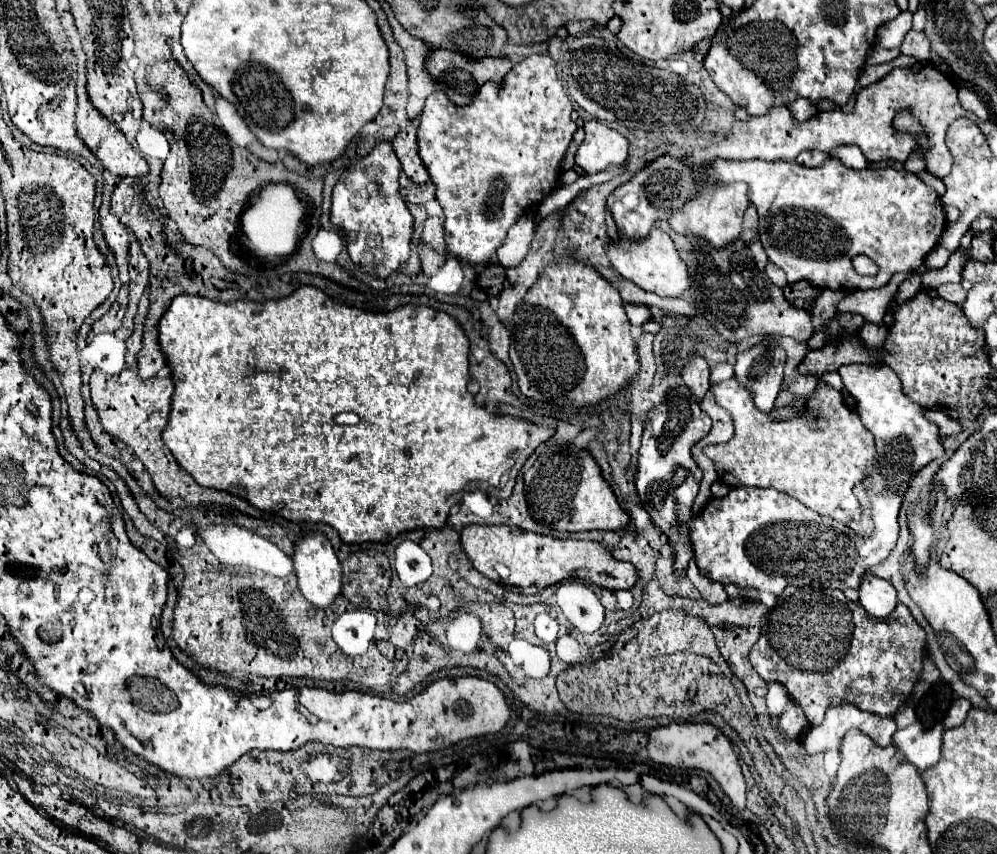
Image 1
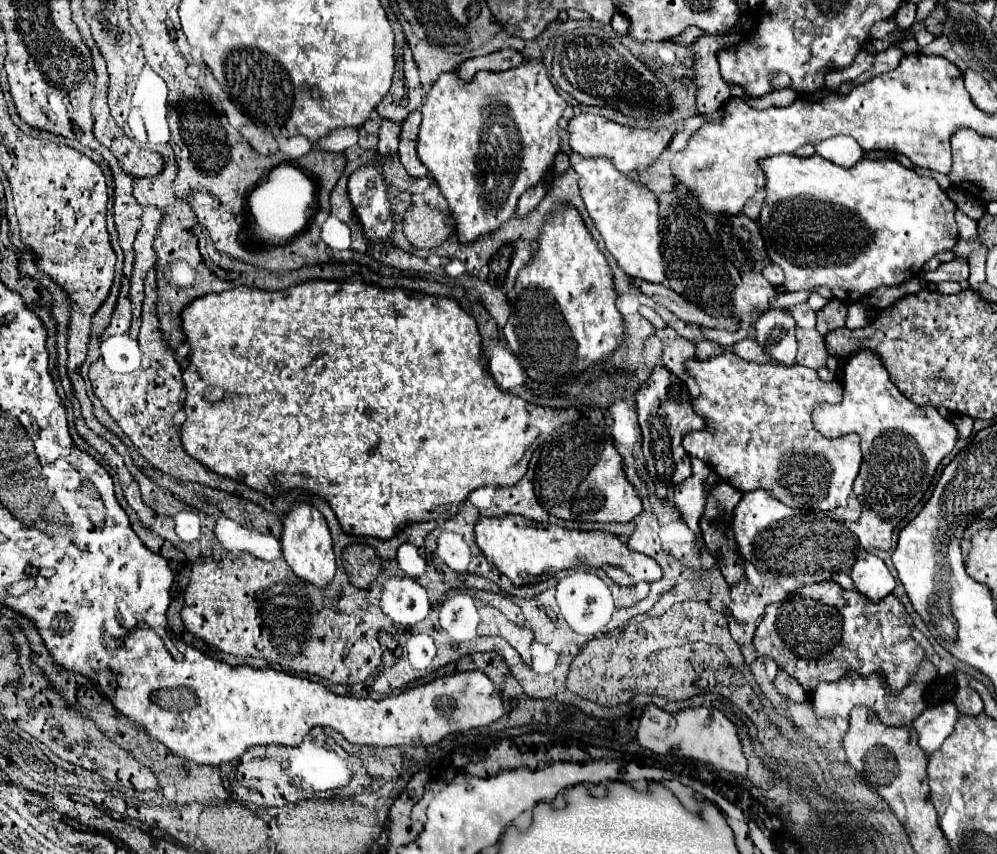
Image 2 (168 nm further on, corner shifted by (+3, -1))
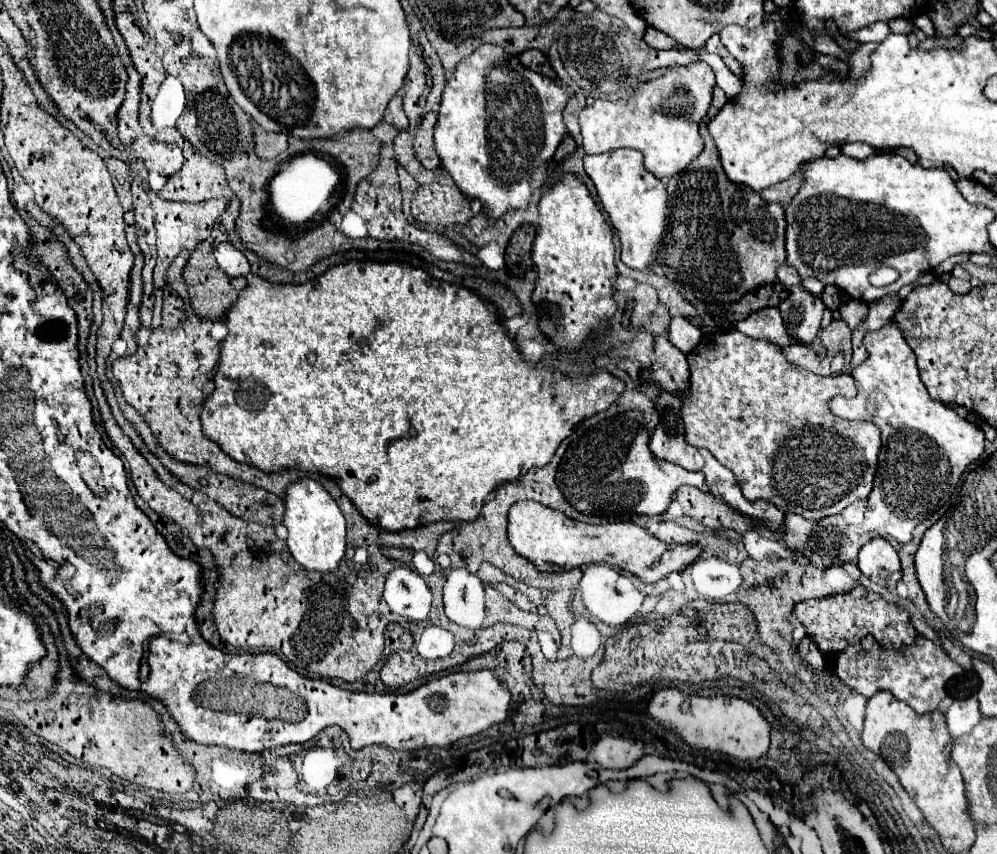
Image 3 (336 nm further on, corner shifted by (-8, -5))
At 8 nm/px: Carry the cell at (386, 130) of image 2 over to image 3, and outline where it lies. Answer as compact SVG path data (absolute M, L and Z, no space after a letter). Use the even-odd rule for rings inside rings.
M403 89L397 91L397 95L391 99L391 103L387 105L387 111L385 111L385 119L393 123L393 127L397 127L397 131L407 131L409 129L409 123L407 123L407 117L403 113L403 107L401 107L401 95L403 95Z

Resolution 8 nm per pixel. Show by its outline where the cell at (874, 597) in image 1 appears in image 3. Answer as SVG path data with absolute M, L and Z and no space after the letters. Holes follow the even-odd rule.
M873 539L859 551L857 567L873 583L895 589L903 577L897 551L885 539Z

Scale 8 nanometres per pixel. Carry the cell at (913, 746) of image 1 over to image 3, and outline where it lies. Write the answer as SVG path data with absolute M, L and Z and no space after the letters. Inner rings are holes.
M975 697L957 699L945 711L945 723L953 739L971 733L973 727L979 723L979 719L981 719L981 713L979 713L979 705Z

